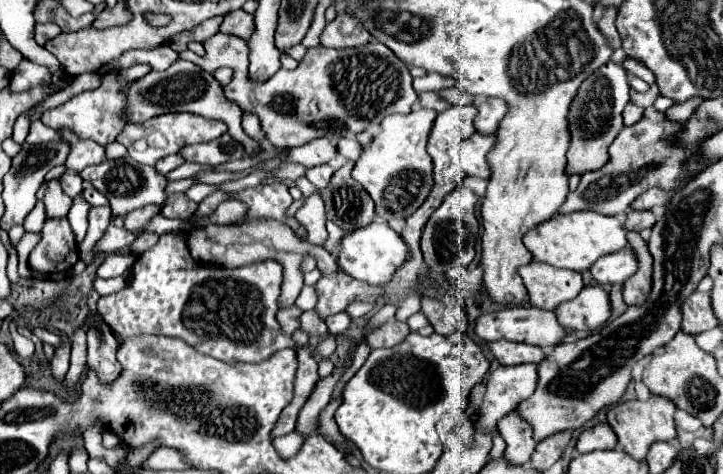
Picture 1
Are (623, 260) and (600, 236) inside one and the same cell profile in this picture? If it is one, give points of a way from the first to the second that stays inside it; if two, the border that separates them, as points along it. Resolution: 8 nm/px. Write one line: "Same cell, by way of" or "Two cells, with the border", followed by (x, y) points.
Two cells, with the border (588, 270), (600, 257), (606, 256), (607, 254), (611, 254), (611, 252), (618, 252), (619, 250), (628, 247)

